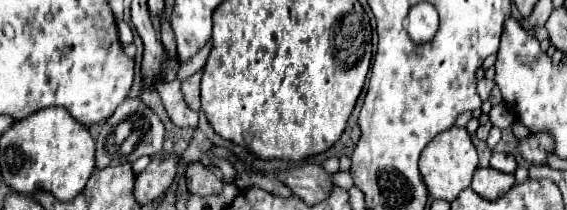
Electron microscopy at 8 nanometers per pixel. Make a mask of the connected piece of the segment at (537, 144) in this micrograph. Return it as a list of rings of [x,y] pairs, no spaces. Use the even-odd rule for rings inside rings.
[[[529,136],[525,142],[519,142],[519,152],[531,164],[545,164],[545,156],[551,152],[549,136]]]

